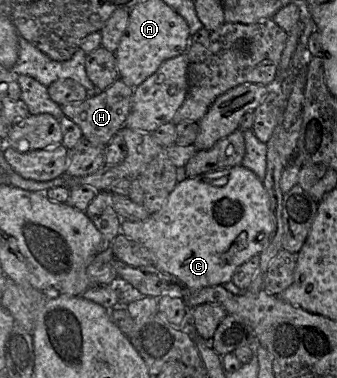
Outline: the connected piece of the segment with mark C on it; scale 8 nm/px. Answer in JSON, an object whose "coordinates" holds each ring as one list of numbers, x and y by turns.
{"coordinates":[[243,165,186,178,176,185,162,210,143,222,124,221,121,225,121,234,150,250,154,256,152,266,190,290,231,282,239,266,268,247,272,231,273,214,264,183]]}

